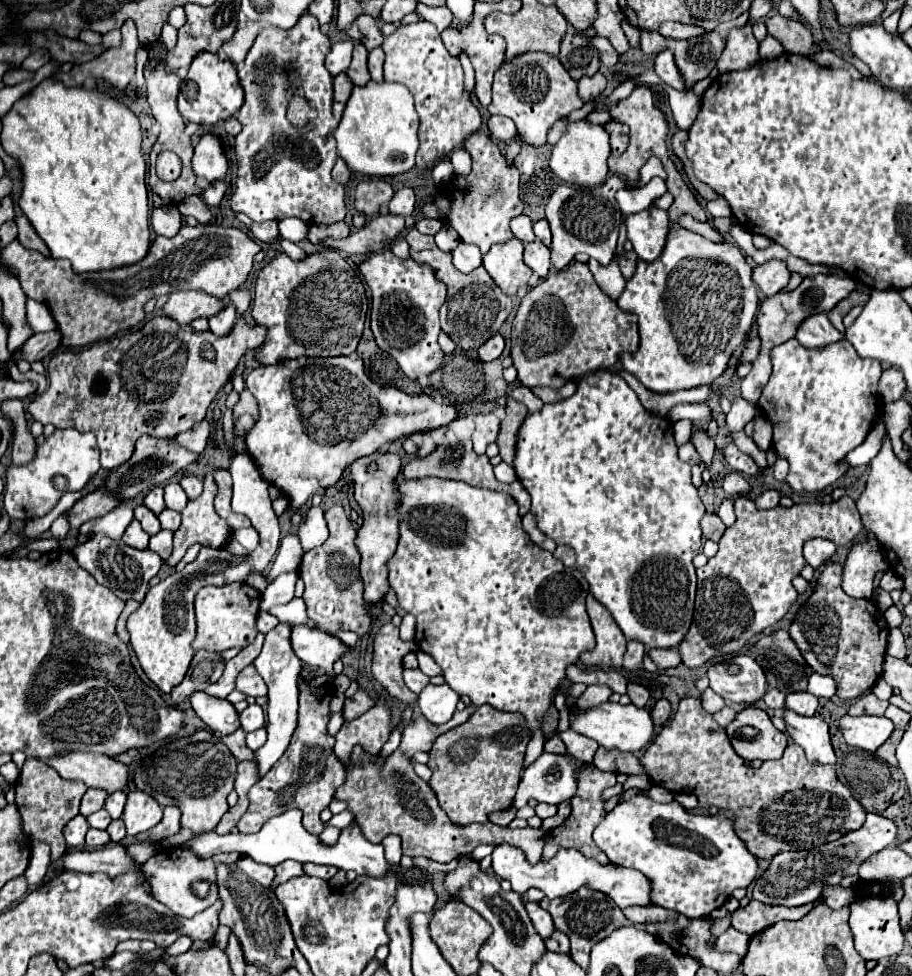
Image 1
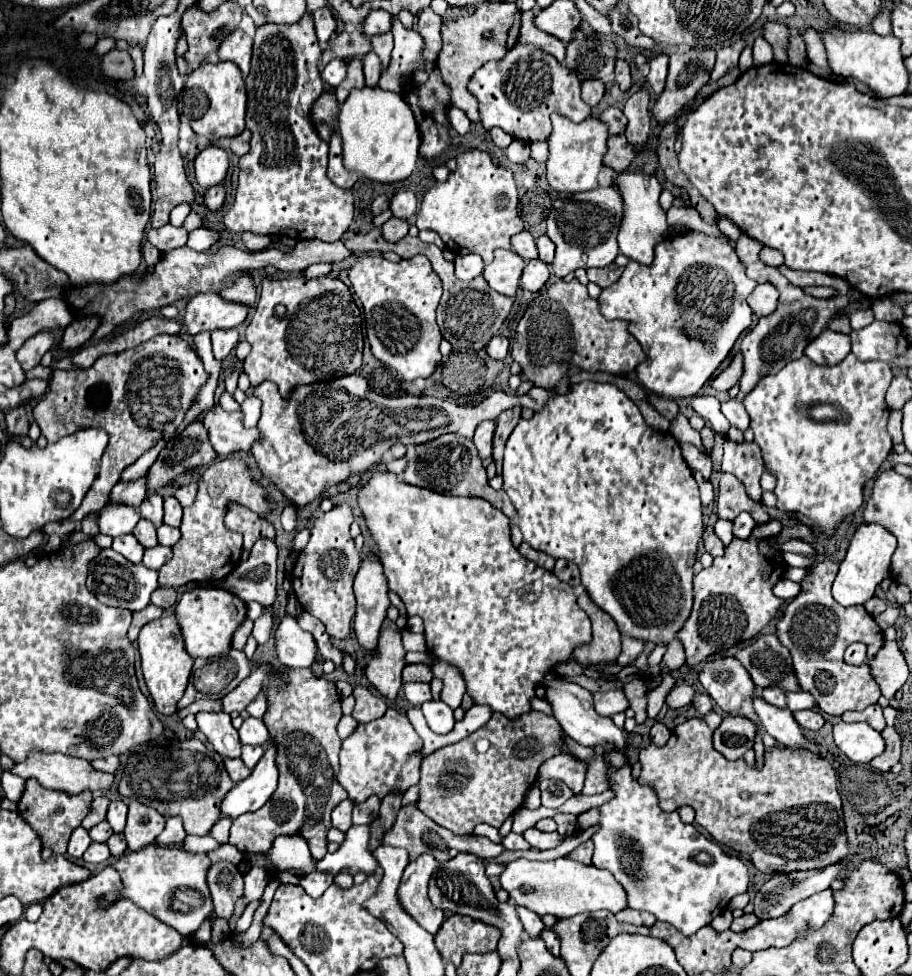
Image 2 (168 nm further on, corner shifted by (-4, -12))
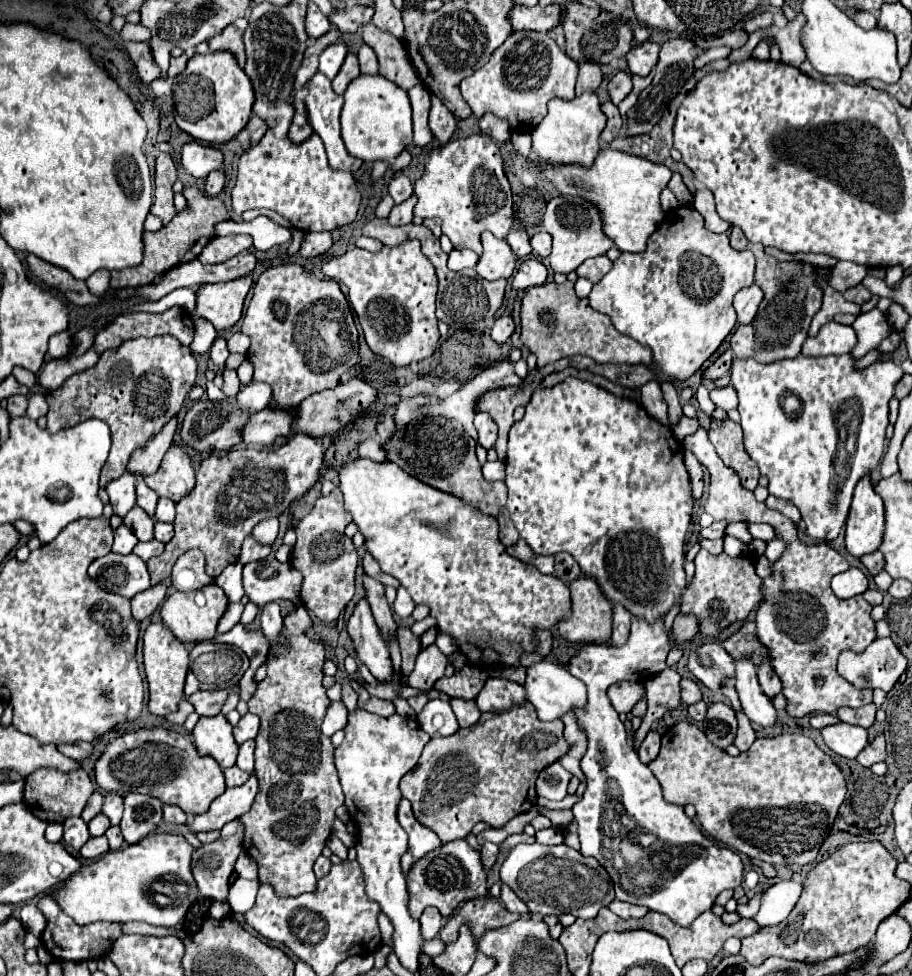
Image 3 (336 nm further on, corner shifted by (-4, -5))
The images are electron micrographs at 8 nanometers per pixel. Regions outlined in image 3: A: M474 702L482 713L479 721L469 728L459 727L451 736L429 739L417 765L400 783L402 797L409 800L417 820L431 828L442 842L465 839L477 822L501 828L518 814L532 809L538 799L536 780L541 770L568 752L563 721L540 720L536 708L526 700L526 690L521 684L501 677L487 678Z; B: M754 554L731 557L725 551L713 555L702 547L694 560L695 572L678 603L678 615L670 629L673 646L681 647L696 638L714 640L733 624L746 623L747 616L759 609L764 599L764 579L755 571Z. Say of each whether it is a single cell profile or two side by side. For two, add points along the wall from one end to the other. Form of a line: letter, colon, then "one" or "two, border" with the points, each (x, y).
A: two, border (527, 703), (514, 705), (503, 711), (484, 711), (482, 713)
B: two, border (678, 615), (688, 613), (696, 618), (697, 637)

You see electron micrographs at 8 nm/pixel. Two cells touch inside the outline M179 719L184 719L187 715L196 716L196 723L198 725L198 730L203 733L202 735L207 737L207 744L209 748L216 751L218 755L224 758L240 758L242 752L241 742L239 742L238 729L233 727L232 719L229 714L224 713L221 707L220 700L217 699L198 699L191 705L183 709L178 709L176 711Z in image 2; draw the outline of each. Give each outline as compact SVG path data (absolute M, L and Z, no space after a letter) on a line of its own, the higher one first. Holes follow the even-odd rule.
M198 699L191 705L176 711L179 719L184 719L187 715L196 716L200 712L219 712L222 711L221 702L217 699Z
M224 711L200 712L196 715L198 730L207 737L209 748L224 758L240 758L242 752L238 729L231 724L231 717Z

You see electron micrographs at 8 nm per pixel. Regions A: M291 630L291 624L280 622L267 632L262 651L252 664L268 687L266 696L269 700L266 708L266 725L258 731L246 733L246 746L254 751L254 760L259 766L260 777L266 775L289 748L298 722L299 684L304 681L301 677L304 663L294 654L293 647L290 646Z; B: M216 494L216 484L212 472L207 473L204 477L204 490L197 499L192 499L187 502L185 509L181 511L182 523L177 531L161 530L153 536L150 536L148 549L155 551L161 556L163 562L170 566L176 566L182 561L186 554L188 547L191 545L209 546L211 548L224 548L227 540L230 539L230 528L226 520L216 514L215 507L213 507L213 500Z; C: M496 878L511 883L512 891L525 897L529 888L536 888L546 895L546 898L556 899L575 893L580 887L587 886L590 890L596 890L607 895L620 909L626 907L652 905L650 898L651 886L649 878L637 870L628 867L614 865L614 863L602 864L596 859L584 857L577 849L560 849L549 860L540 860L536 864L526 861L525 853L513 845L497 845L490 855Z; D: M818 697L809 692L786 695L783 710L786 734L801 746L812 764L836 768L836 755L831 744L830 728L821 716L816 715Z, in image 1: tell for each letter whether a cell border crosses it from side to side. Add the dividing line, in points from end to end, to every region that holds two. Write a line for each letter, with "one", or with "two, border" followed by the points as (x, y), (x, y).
A: two, border (264, 727), (266, 740), (254, 752)
B: two, border (174, 531), (172, 553), (166, 561)
C: one
D: two, border (785, 708), (801, 715), (815, 714)

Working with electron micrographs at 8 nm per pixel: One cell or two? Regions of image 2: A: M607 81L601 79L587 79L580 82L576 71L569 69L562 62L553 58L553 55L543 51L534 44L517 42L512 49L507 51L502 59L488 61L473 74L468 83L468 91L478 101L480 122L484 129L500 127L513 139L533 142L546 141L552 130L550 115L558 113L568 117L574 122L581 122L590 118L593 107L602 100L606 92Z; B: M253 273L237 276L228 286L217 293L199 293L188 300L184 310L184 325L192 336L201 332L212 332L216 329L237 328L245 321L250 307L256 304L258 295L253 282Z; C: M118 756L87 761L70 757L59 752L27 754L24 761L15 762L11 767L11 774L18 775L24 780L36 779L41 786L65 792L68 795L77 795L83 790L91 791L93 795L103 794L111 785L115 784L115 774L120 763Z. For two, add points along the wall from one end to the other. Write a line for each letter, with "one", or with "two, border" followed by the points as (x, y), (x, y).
A: two, border (581, 82), (580, 98), (591, 108)
B: two, border (217, 294), (227, 300), (244, 303), (249, 307)
C: two, border (89, 763), (99, 770), (111, 772), (114, 775)

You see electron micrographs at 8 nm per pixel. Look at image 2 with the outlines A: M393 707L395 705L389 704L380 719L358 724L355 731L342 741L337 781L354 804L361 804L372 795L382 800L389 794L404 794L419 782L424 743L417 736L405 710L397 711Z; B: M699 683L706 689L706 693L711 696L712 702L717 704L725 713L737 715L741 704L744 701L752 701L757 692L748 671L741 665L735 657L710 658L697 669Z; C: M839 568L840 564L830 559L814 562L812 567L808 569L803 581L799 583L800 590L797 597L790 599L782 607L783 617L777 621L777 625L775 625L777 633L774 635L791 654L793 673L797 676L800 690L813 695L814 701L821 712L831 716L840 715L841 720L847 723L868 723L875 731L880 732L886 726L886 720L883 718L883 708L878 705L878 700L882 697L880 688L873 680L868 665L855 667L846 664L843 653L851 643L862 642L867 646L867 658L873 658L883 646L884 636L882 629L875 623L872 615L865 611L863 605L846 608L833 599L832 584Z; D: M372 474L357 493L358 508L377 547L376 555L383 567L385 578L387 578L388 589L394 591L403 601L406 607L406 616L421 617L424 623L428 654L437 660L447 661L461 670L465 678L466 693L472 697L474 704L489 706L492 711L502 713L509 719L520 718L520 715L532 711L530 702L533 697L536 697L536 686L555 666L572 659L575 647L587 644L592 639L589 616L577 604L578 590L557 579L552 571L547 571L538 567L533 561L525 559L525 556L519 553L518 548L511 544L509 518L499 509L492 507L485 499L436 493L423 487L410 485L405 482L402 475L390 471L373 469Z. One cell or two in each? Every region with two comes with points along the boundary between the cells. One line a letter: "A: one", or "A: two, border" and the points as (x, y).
A: one
B: one
C: two, border (877, 704), (870, 704), (863, 710), (845, 711), (840, 715)
D: one

